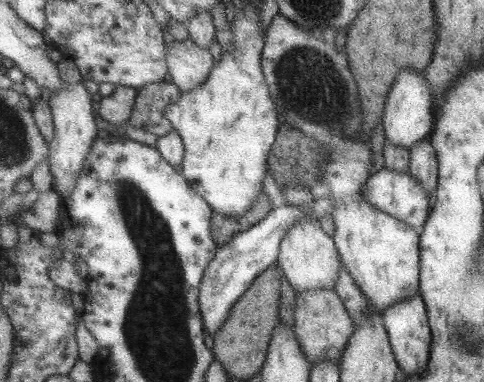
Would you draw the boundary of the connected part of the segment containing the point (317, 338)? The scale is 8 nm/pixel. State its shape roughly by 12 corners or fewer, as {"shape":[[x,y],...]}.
{"shape":[[335,289],[297,294],[293,330],[311,365],[339,366],[354,322]]}

